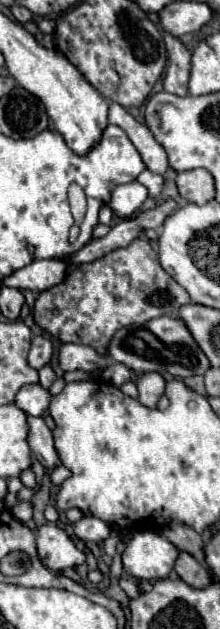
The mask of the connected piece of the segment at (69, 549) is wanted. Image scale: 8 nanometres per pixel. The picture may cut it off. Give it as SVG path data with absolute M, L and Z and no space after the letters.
M47 522L37 530L37 550L41 562L49 570L75 568L85 562L85 554L73 544L65 530Z

